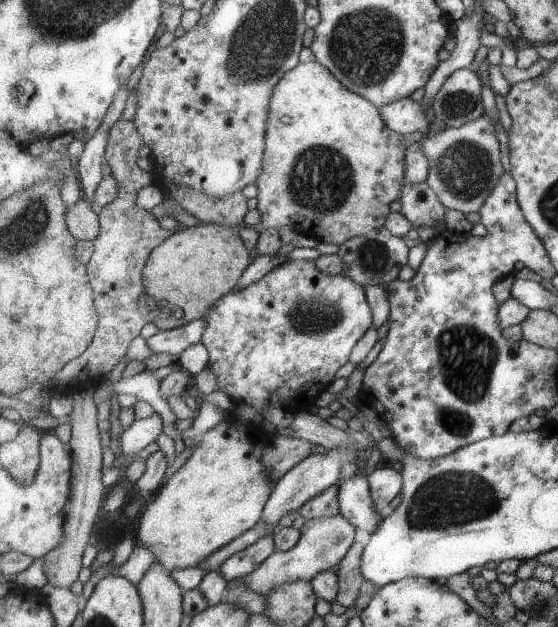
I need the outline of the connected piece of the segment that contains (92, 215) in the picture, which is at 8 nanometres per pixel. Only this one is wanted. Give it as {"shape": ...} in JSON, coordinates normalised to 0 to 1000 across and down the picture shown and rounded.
{"shape":[[[151,313],[124,332],[122,354],[142,384],[170,384],[183,370],[179,341],[168,335],[165,324]]]}

